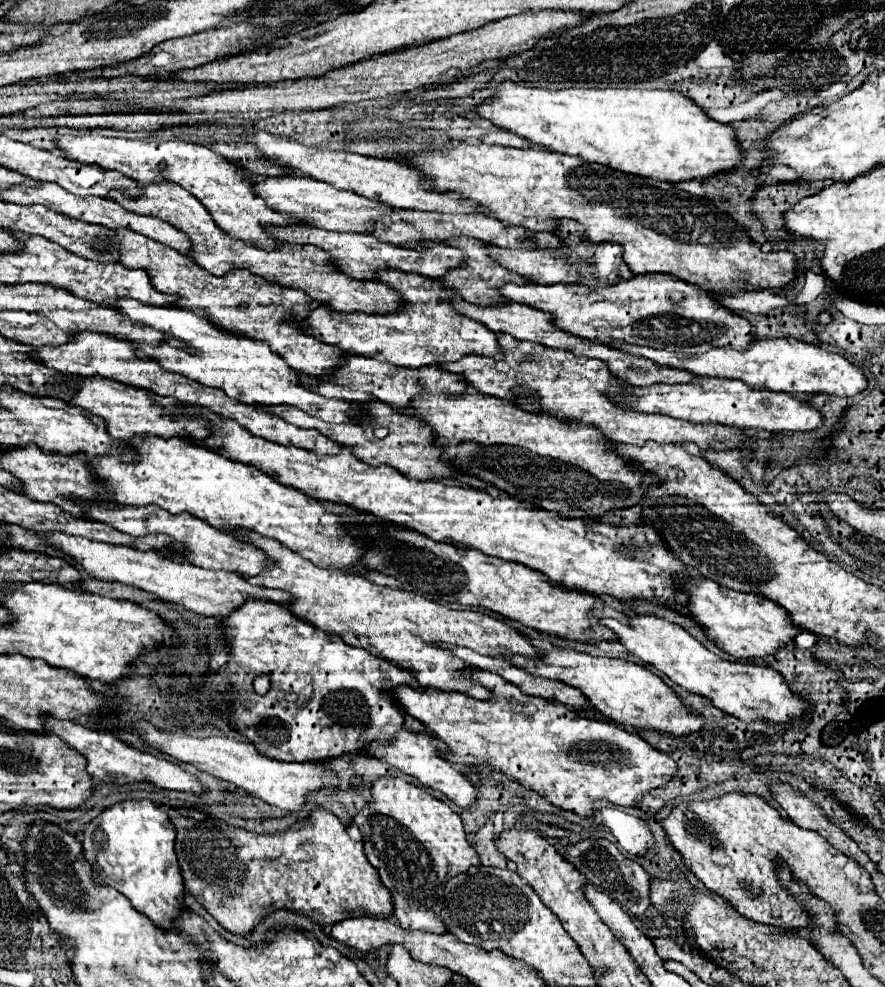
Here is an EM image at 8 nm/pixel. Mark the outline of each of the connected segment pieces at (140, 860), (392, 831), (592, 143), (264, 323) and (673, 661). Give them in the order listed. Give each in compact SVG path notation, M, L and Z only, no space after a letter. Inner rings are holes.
M122 800L104 808L86 826L82 848L98 882L114 886L138 912L146 914L160 928L170 928L184 902L184 882L174 852L174 840L176 828L166 808L158 808L152 800Z
M382 776L378 778L370 788L372 800L354 816L354 822L358 824L362 832L362 842L366 856L370 864L380 872L382 884L392 892L392 904L394 904L394 916L398 918L398 924L408 930L428 930L442 934L446 932L446 926L442 924L440 910L442 910L442 892L444 882L460 872L466 872L470 866L478 866L478 854L466 840L466 832L462 828L462 820L452 808L434 796L430 796L424 788L406 782L404 778L392 778Z
M504 80L494 88L494 96L474 106L476 114L490 120L520 138L540 144L552 152L578 156L586 162L598 162L612 170L658 178L664 182L684 182L706 178L740 164L742 152L734 130L708 118L690 98L672 90L632 90L632 88L532 88L520 82Z
M128 228L116 230L116 238L120 242L118 248L118 262L124 268L142 268L148 272L152 286L156 290L178 295L178 306L194 312L200 318L211 320L214 326L244 336L250 340L268 342L270 348L280 354L286 364L294 370L300 370L310 376L326 378L326 368L334 364L334 356L344 356L340 348L334 348L330 344L324 344L312 336L306 336L298 324L284 318L286 310L294 310L298 318L304 318L310 310L314 310L320 300L306 300L304 292L290 290L278 284L270 284L264 278L248 272L248 270L230 270L224 276L214 276L200 268L194 260L188 256L176 252L174 248L168 248L164 244L158 244L156 240L150 240L138 232L132 232Z
M628 614L628 622L616 622L616 640L632 654L644 660L654 670L666 674L674 684L688 692L706 696L716 708L744 720L768 720L768 722L790 722L800 720L808 712L808 702L790 692L784 678L762 664L754 662L730 662L722 660L708 648L704 648L694 636L682 626L672 624L654 614Z

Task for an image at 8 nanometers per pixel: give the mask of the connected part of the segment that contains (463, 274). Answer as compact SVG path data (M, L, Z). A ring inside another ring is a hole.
M460 236L460 238L452 238L448 240L446 244L466 252L466 258L460 262L458 268L450 268L450 272L446 272L442 278L438 278L438 282L444 286L444 288L450 288L454 290L458 296L462 296L464 300L470 300L474 304L494 304L494 300L504 300L502 296L496 296L494 288L498 288L498 284L504 284L506 280L514 280L514 282L520 282L524 284L526 278L524 276L518 276L506 268L502 268L498 262L494 262L488 252L484 250L484 244L480 240L474 240L474 238L466 238L466 236Z

